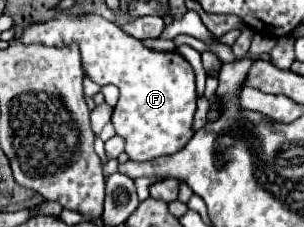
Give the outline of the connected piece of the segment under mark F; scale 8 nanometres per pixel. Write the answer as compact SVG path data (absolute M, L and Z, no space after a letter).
M60 16L50 22L34 24L28 26L22 34L24 44L44 44L44 46L54 46L54 48L64 48L76 44L82 56L82 68L84 74L100 86L105 84L116 84L120 90L120 100L114 108L112 114L112 124L116 134L126 138L124 151L130 160L154 160L158 156L168 156L176 154L186 146L186 130L194 130L194 114L196 114L196 78L192 66L178 56L176 52L154 52L148 50L140 44L140 40L128 36L122 32L114 22L108 22L102 16L80 16L80 18L70 18L70 16Z

